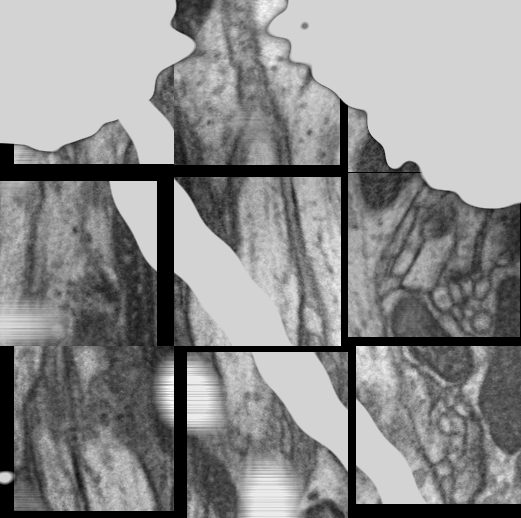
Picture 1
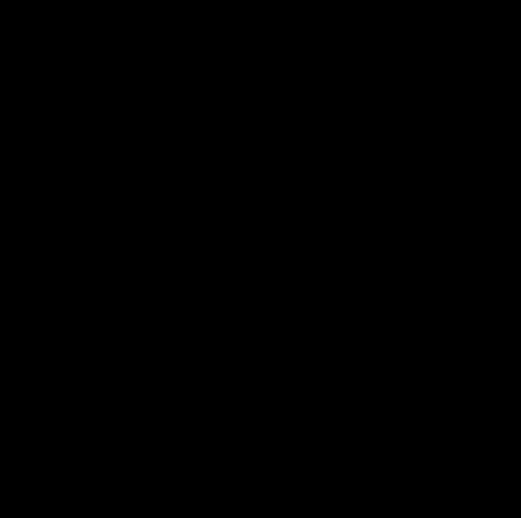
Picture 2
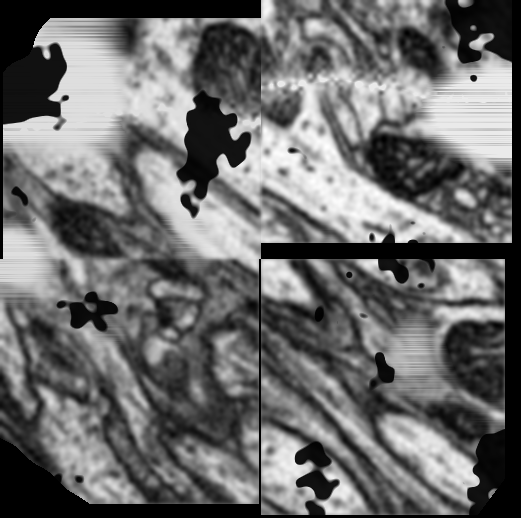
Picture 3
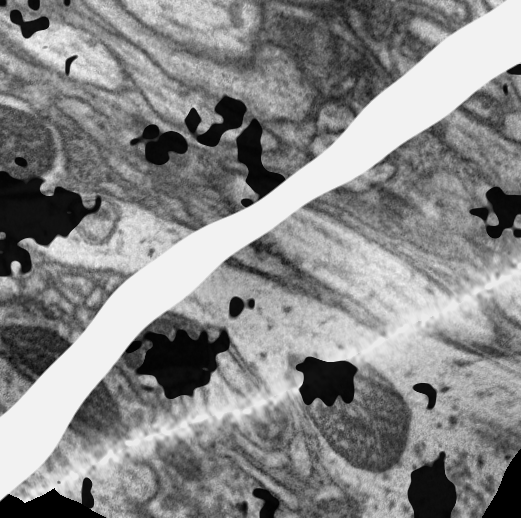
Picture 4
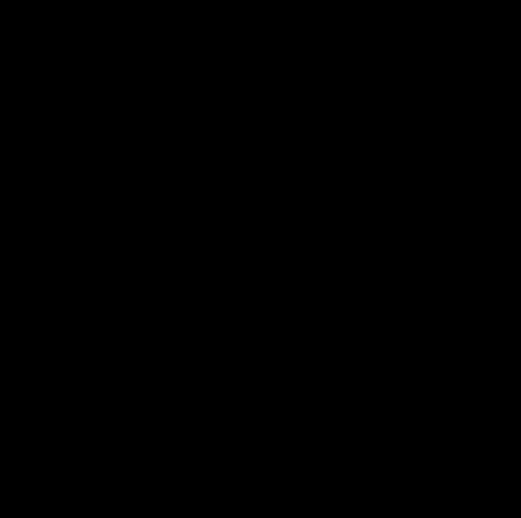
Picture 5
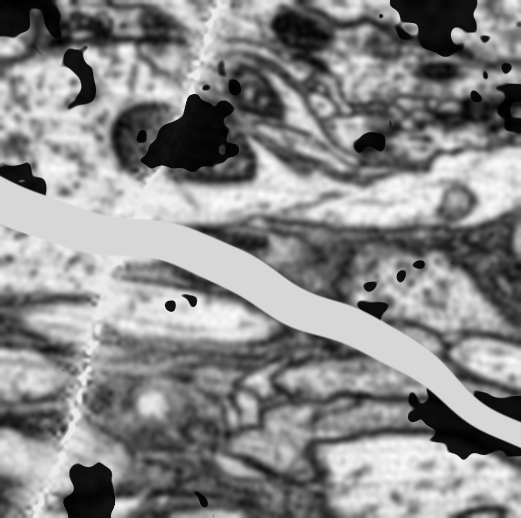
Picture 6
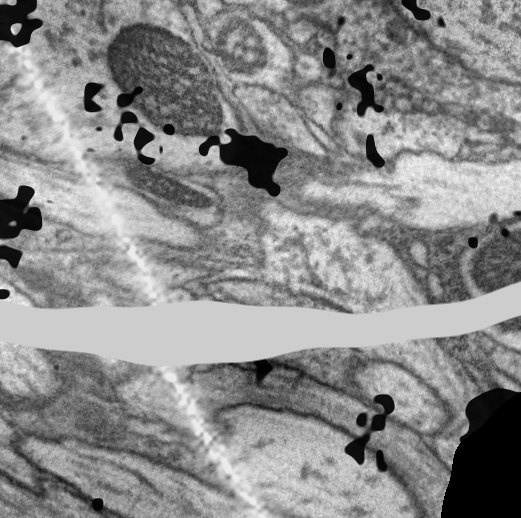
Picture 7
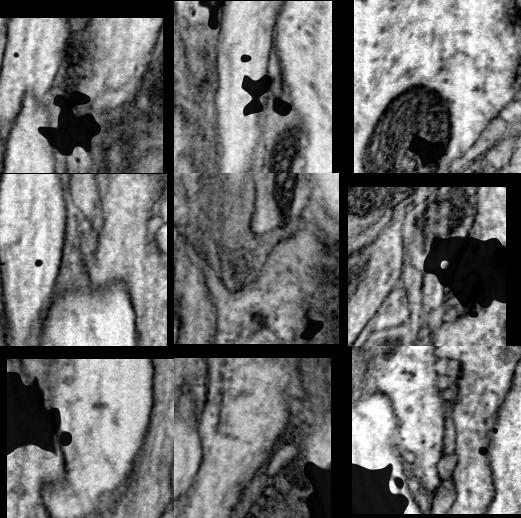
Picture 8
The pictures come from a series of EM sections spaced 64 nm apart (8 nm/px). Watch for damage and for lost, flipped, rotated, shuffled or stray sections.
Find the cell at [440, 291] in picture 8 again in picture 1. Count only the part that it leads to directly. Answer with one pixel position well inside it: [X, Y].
[441, 296]

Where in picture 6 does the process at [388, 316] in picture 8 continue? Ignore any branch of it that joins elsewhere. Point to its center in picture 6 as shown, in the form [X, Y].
[355, 133]

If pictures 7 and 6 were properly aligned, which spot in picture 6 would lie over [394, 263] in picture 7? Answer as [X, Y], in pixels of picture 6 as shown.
[454, 263]

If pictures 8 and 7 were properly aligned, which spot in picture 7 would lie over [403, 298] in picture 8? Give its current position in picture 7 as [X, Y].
[300, 93]

